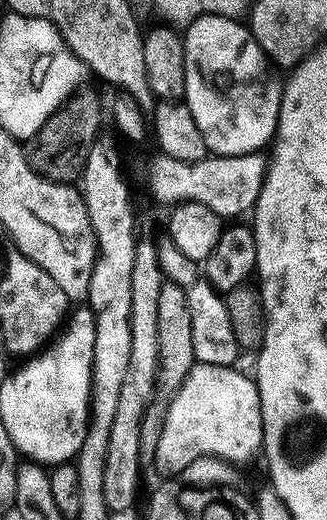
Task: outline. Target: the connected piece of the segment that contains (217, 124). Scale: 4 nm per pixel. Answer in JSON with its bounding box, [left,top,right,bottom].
[182,16,283,156]

